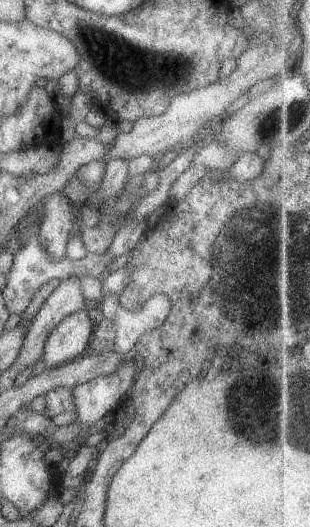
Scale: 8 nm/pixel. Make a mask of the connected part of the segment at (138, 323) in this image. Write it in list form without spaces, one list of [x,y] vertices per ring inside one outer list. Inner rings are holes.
[[[109,292],[100,305],[100,310],[102,317],[115,326],[114,350],[123,355],[131,354],[136,337],[159,327],[171,306],[167,296],[153,294],[147,309],[130,312],[120,306],[118,293]]]

